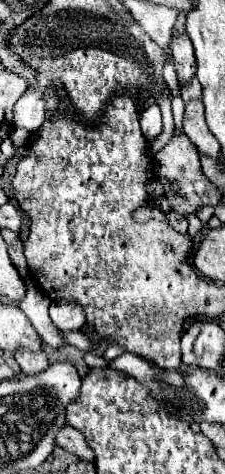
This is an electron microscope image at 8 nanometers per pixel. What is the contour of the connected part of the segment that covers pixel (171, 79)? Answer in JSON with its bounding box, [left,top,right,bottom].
[163,61,181,97]

